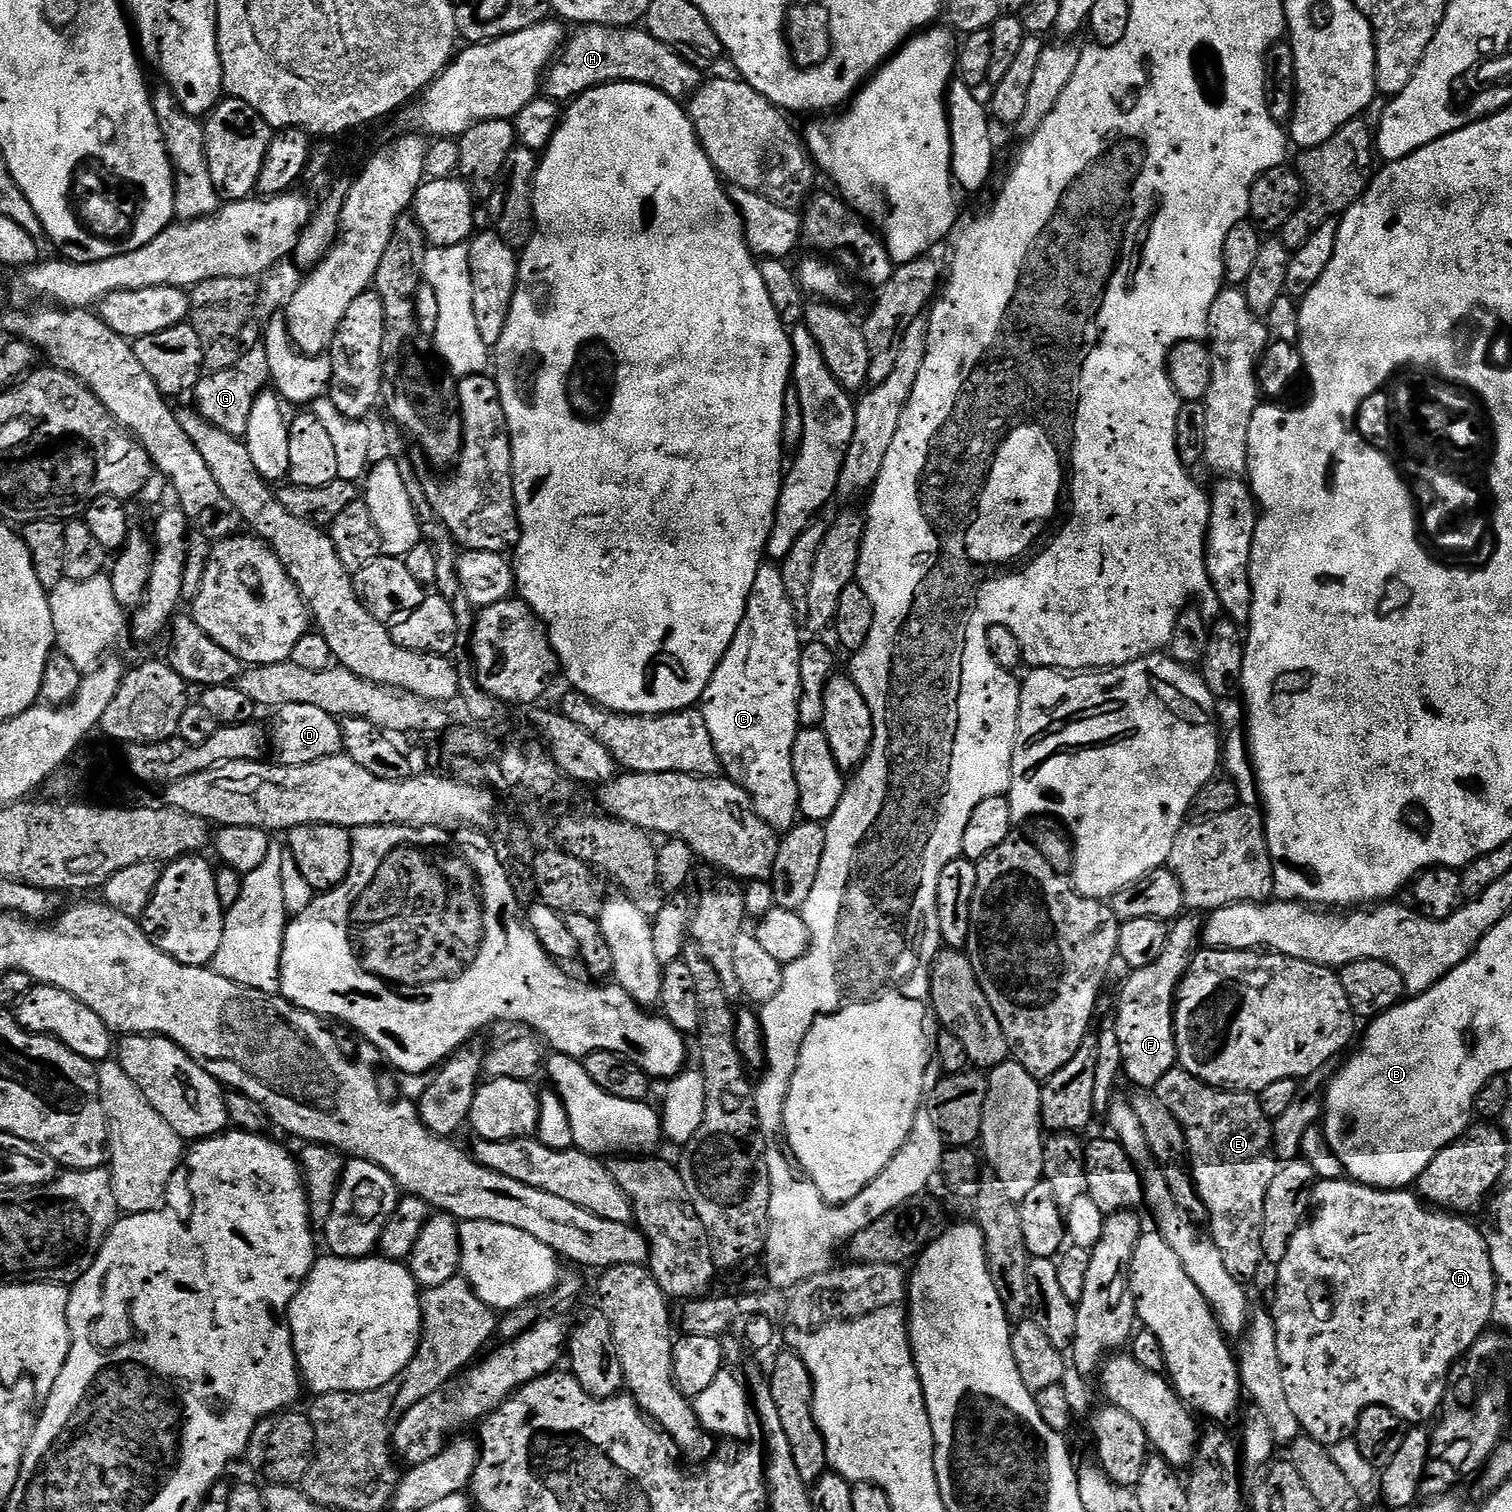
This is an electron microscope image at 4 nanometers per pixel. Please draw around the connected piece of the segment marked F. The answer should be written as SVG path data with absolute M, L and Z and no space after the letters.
M1181 915L1169 927L1166 946L1150 966L1134 968L1127 973L1128 977L1120 988L1120 997L1116 1000L1114 1031L1121 1050L1122 1072L1125 1077L1128 1075L1130 1083L1140 1088L1155 1089L1156 1083L1178 1064L1176 1027L1172 1025L1176 990L1192 964L1192 957L1197 955L1198 933L1205 922L1203 915L1188 915Z

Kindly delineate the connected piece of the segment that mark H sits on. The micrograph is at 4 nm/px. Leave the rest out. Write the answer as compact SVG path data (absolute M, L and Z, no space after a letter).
M582 24L571 29L558 55L542 80L547 99L571 102L603 84L650 86L671 100L687 101L705 83L701 69L686 62L666 42L658 42L643 27L608 28L604 24Z

